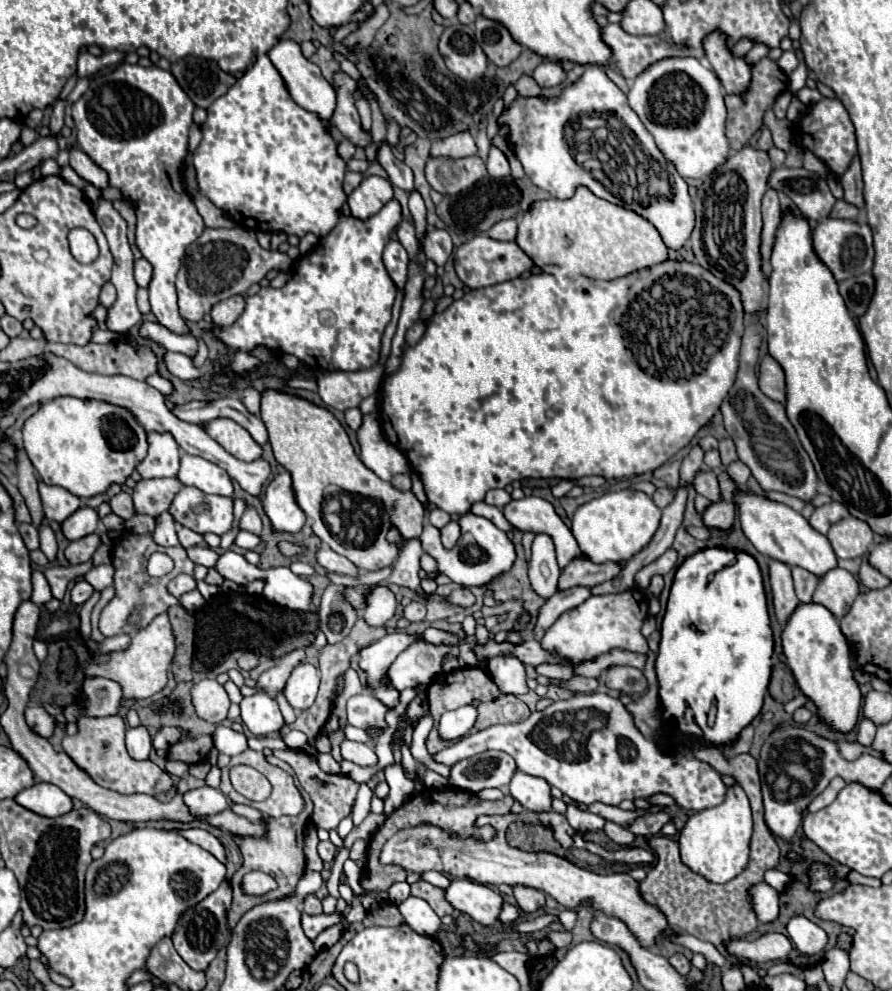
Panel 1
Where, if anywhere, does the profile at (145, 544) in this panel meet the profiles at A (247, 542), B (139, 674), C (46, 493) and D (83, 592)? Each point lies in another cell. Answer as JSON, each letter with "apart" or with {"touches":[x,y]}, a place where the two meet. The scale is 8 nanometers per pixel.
{"A":"apart","B":{"touches":[149,623]},"C":"apart","D":"apart"}

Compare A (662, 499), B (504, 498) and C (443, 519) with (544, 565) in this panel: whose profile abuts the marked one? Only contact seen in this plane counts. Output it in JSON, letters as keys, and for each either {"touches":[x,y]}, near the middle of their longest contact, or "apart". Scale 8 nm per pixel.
{"A":"apart","B":"apart","C":"apart"}

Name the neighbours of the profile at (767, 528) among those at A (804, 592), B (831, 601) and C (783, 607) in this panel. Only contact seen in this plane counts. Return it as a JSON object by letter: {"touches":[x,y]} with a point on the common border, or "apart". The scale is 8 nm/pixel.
{"A":{"touches":[806,569]},"B":{"touches":[828,570]},"C":{"touches":[780,561]}}

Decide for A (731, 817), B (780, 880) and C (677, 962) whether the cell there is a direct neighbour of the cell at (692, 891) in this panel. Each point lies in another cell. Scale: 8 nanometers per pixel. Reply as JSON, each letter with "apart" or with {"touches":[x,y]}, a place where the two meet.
{"A":{"touches":[749,846]},"B":{"touches":[767,871]},"C":"apart"}

